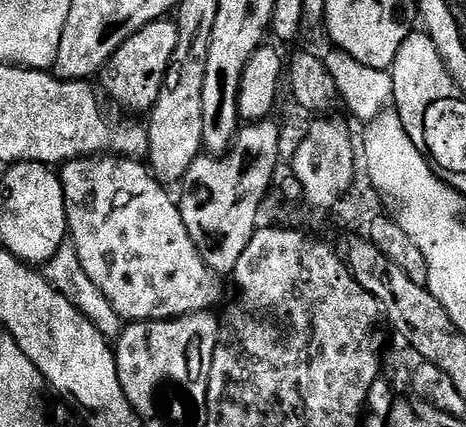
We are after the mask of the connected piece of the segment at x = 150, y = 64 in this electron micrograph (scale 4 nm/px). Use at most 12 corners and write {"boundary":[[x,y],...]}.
{"boundary":[[154,20],[104,66],[102,91],[150,113],[179,25]]}

